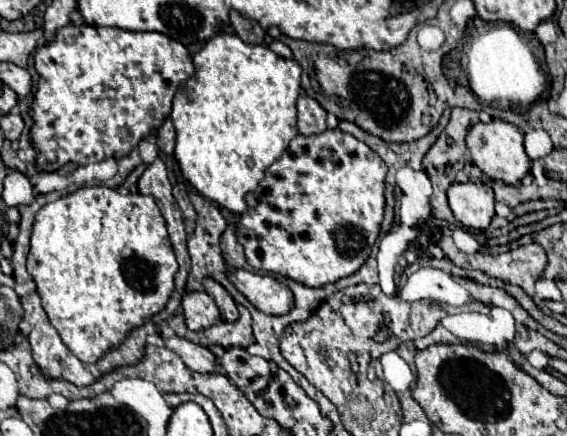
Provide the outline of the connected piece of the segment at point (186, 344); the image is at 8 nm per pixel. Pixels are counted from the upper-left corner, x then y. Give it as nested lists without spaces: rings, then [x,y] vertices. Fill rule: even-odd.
[[[178,335],[164,341],[170,351],[174,351],[192,371],[198,373],[210,373],[216,371],[216,357],[202,345],[196,345],[188,339],[182,339]]]

